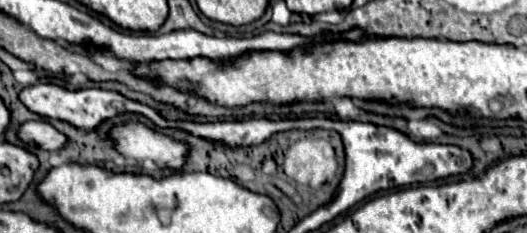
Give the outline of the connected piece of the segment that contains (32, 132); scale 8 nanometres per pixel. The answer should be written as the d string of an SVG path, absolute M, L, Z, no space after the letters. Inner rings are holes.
M43 120L21 124L21 128L17 130L17 138L25 144L37 144L37 148L43 150L59 150L67 144L67 138Z

